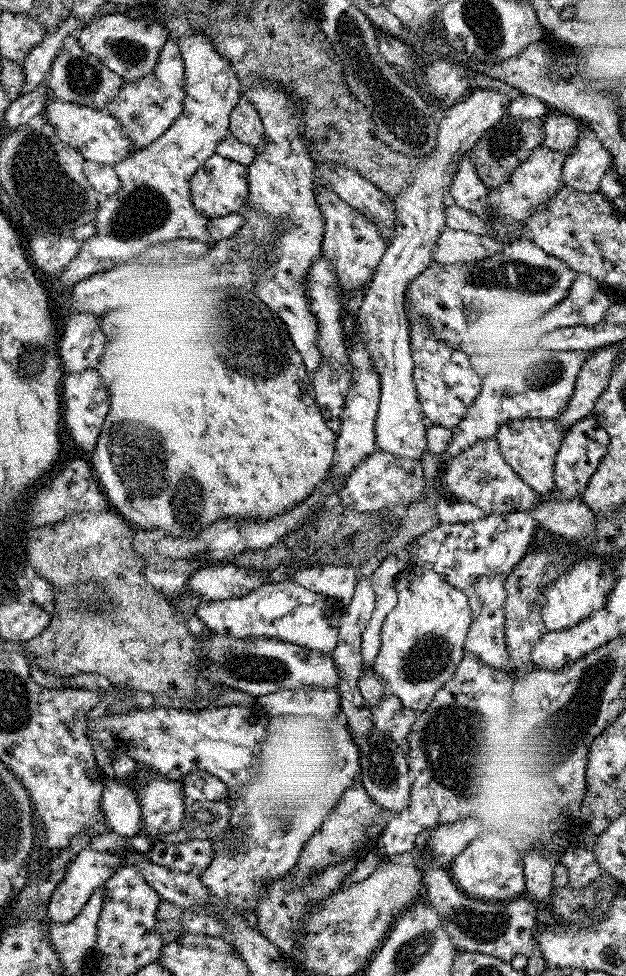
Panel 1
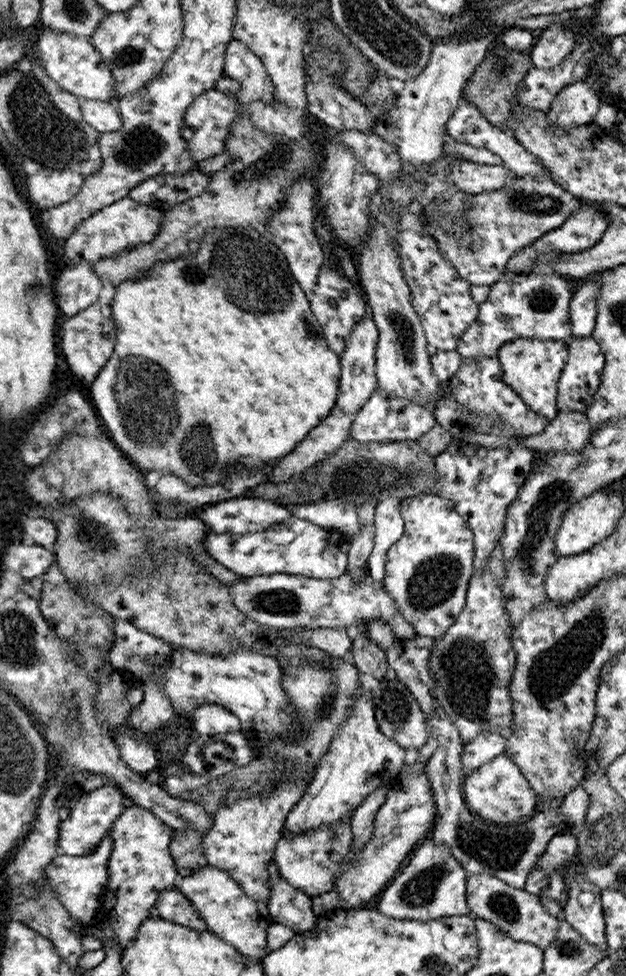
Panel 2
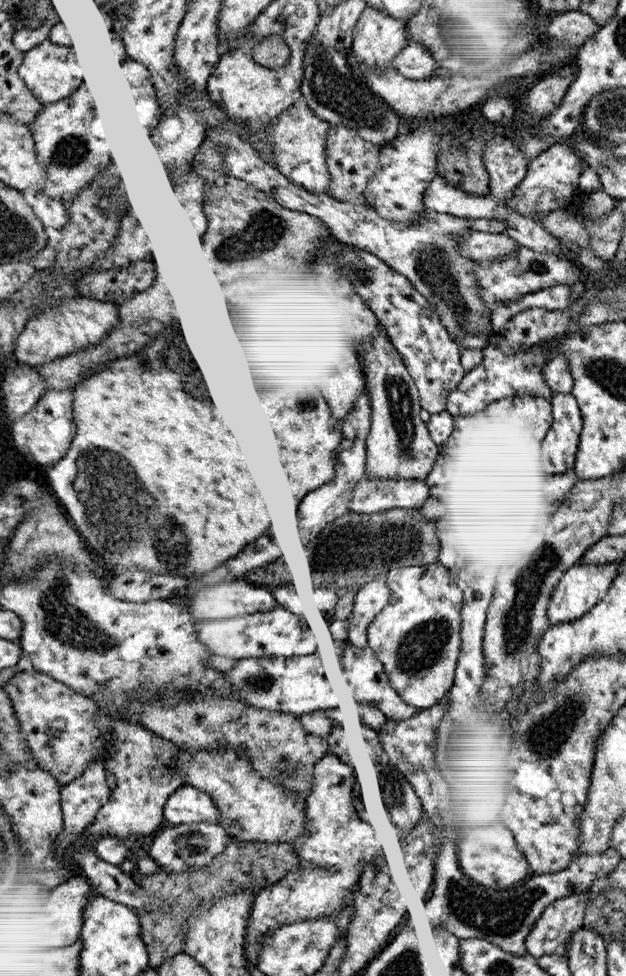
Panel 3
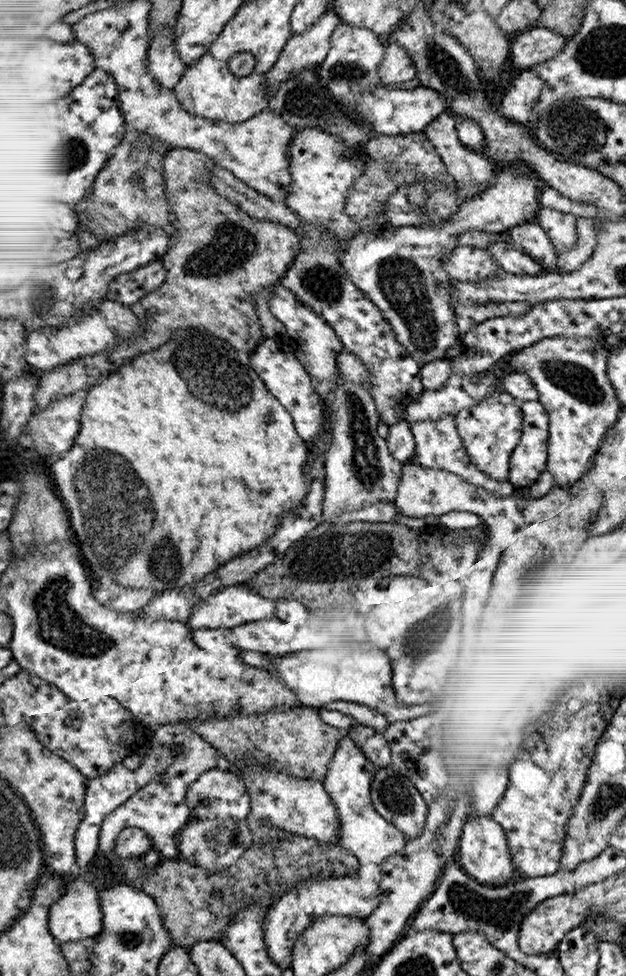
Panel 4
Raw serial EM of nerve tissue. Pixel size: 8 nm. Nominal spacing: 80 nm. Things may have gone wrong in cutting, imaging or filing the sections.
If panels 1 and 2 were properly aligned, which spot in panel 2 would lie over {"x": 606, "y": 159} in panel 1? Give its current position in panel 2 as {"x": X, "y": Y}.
{"x": 604, "y": 82}

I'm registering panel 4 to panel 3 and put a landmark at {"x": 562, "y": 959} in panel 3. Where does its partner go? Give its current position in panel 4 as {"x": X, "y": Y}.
{"x": 560, "y": 959}

